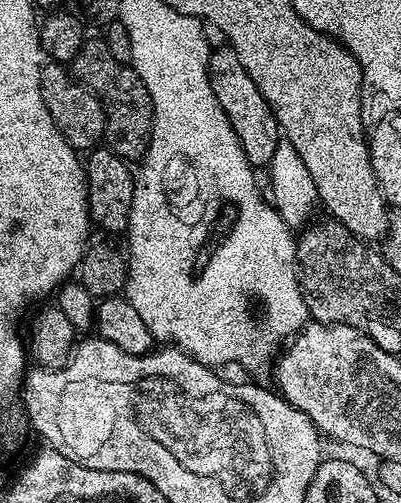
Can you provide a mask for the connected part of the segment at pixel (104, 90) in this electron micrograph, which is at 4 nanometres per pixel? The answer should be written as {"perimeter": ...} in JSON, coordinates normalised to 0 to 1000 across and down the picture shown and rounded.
{"perimeter":[[[252,74],[214,76],[182,117],[177,141],[252,199],[264,241],[259,290],[314,320],[359,316],[382,262],[382,211],[377,185],[367,185],[367,169],[357,169],[342,143],[324,127],[287,121],[287,113],[277,113],[277,97],[267,97],[262,80]]]}

